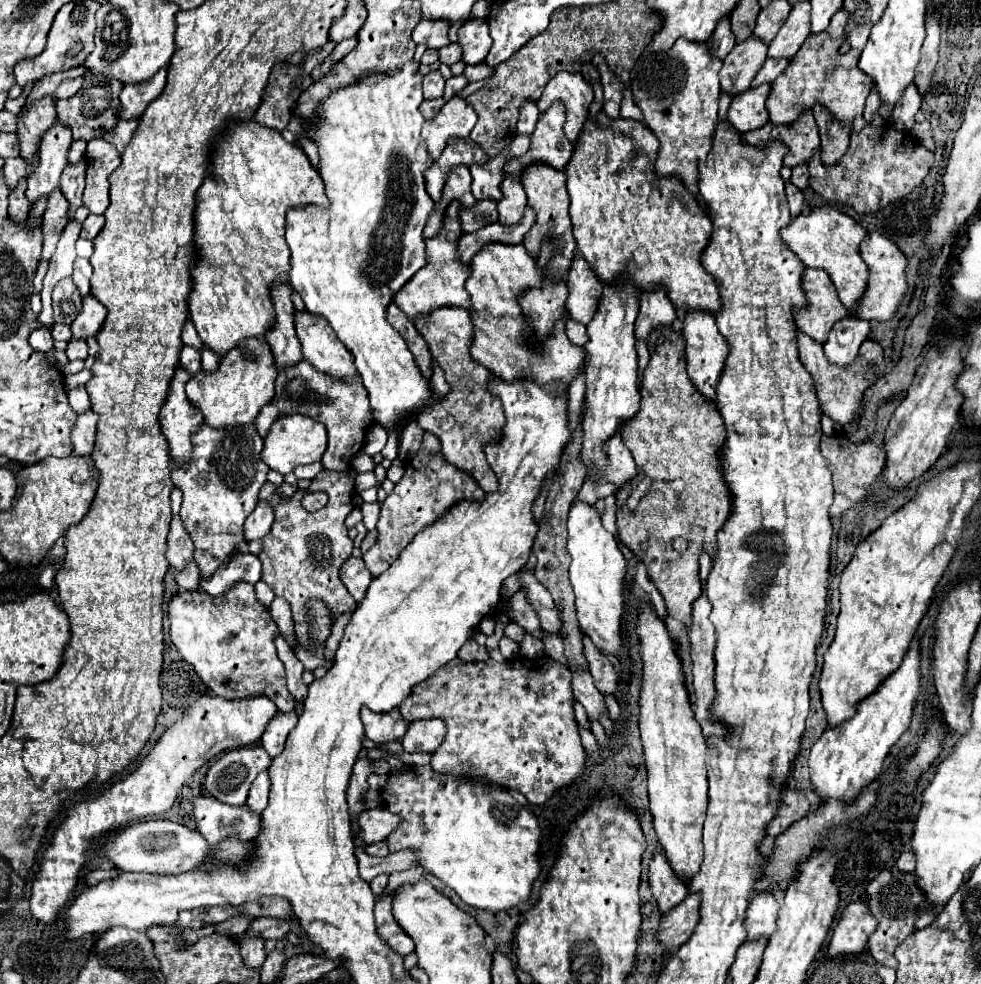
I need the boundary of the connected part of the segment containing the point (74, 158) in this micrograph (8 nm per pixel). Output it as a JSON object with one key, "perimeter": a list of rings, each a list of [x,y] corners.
{"perimeter":[[[75,140],[71,144],[71,148],[69,148],[69,164],[79,164],[83,160],[83,156],[85,156],[85,148],[87,148],[85,140],[83,142]]]}

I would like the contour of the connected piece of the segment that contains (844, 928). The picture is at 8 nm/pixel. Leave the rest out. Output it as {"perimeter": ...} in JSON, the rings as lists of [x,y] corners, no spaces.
{"perimeter":[[[865,902],[849,904],[831,934],[827,958],[833,960],[835,956],[847,956],[865,950],[867,938],[875,928],[877,920],[873,920]]]}

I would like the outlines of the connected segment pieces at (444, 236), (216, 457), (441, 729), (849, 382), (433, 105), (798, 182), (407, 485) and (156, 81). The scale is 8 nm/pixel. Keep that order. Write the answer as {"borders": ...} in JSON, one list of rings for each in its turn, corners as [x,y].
{"borders":[[[[457,202],[449,204],[441,232],[435,238],[425,242],[427,244],[425,268],[421,268],[421,272],[417,272],[417,276],[413,276],[413,280],[409,280],[409,284],[405,284],[405,288],[401,288],[393,298],[393,302],[407,314],[411,322],[415,322],[421,316],[429,316],[429,312],[435,312],[437,308],[445,308],[445,306],[459,306],[465,310],[471,308],[469,294],[465,290],[465,280],[469,278],[469,264],[463,264],[457,252],[459,238],[463,236],[463,230],[459,224],[459,208],[461,204]]],[[[203,424],[197,434],[193,434],[193,458],[187,466],[175,466],[171,468],[171,480],[175,488],[183,492],[183,506],[181,506],[181,520],[185,530],[189,532],[193,544],[195,544],[195,562],[199,566],[201,578],[213,576],[213,572],[225,564],[225,560],[237,550],[237,546],[245,540],[243,536],[243,524],[247,516],[253,512],[257,500],[259,500],[259,490],[267,480],[269,466],[261,460],[261,448],[263,448],[263,438],[257,434],[253,424],[247,426],[237,426],[237,428],[225,428],[225,430],[215,430]]],[[[439,718],[433,720],[415,720],[409,724],[407,734],[401,744],[405,752],[427,752],[433,754],[445,738],[445,722]]],[[[803,332],[797,334],[797,342],[799,342],[799,358],[803,362],[803,366],[807,368],[807,372],[813,376],[815,382],[815,390],[819,394],[819,402],[823,408],[823,414],[827,414],[833,422],[837,424],[849,424],[857,412],[863,406],[863,394],[869,386],[873,386],[883,374],[885,374],[885,356],[883,356],[883,348],[867,338],[861,344],[859,356],[851,366],[833,366],[827,362],[823,348],[819,342],[815,342],[813,338],[805,336]]],[[[437,98],[437,100],[423,100],[423,104],[421,104],[421,114],[423,114],[423,118],[425,118],[425,120],[435,118],[443,104],[445,104],[443,98]]],[[[801,164],[797,168],[793,168],[793,176],[791,176],[791,182],[799,188],[799,190],[805,190],[807,184],[809,184],[809,172],[807,172],[807,164]]],[[[425,432],[421,452],[405,462],[405,474],[395,484],[395,490],[381,502],[381,518],[377,522],[377,542],[363,554],[363,560],[373,574],[373,578],[381,576],[399,556],[399,552],[413,540],[417,532],[431,526],[445,512],[449,512],[461,500],[483,502],[485,492],[477,486],[477,482],[463,470],[457,470],[449,464],[441,452],[441,442],[431,432]]],[[[167,66],[157,72],[157,76],[149,78],[143,84],[129,84],[123,88],[119,100],[121,100],[121,110],[119,118],[121,120],[139,120],[143,110],[163,92],[165,88],[165,74]]]]}

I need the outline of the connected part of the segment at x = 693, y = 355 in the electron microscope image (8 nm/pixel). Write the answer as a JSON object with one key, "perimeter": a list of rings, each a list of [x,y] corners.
{"perimeter":[[[687,312],[683,320],[683,338],[687,342],[685,356],[687,356],[687,374],[691,382],[699,388],[701,396],[707,400],[715,400],[715,388],[721,380],[721,372],[725,366],[725,360],[729,356],[729,344],[721,336],[715,316],[709,312]]]}

